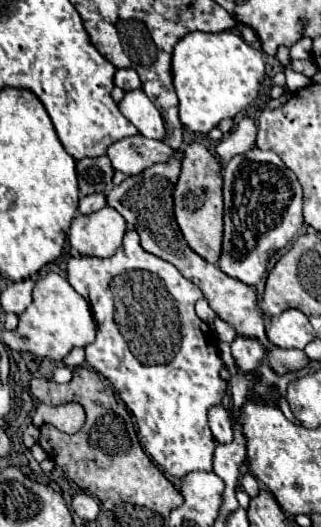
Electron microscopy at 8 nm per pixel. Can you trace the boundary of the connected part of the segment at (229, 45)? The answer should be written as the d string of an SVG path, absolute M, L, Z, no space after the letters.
M223 31L223 33L187 33L173 51L173 63L171 63L171 75L173 85L179 97L179 119L181 123L193 131L193 133L209 133L221 119L235 117L239 111L243 111L259 93L261 77L265 75L265 59L263 53L243 41L241 35L235 31Z

